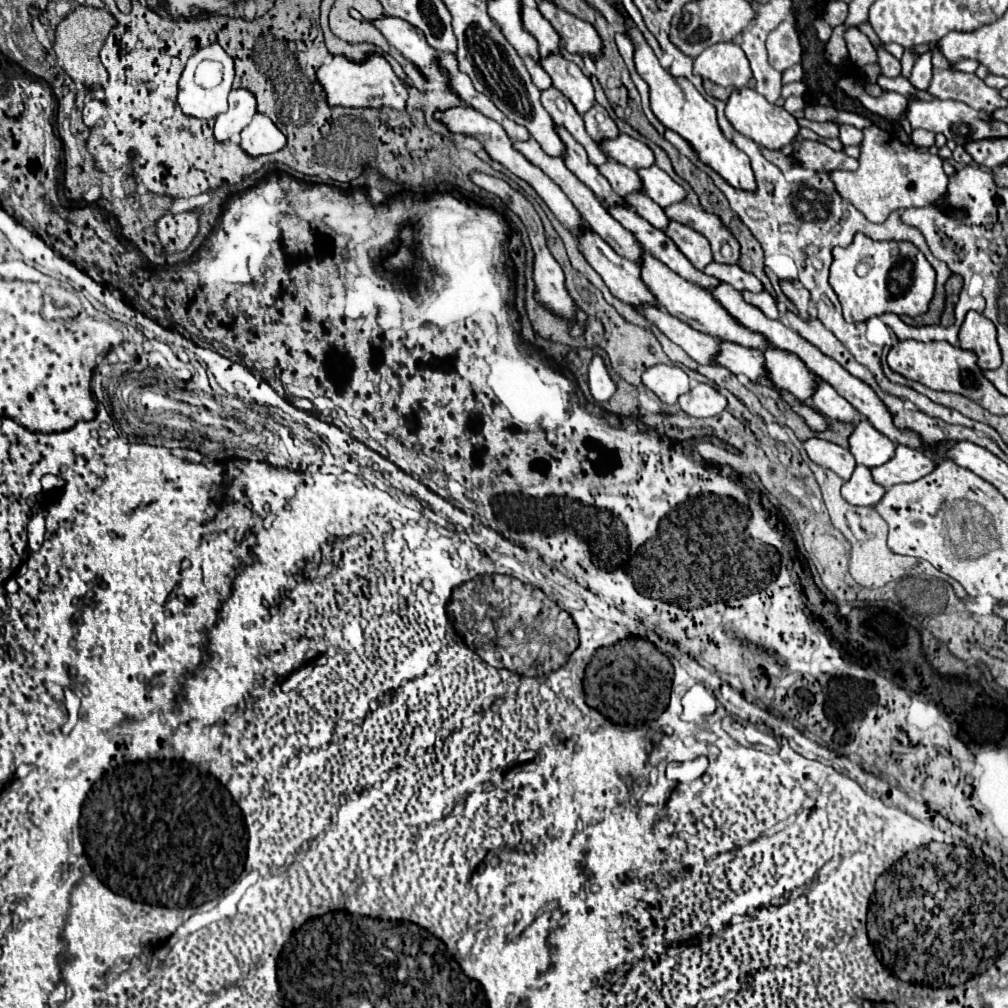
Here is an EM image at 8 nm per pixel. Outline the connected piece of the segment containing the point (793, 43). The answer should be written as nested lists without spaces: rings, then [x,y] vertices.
[[[782,22],[776,30],[772,30],[768,34],[766,48],[768,48],[770,66],[778,72],[784,72],[792,64],[798,64],[800,56],[802,56],[796,28],[790,22]]]

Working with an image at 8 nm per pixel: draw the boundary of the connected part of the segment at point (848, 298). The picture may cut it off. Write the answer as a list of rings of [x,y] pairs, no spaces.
[[[856,234],[848,248],[834,248],[832,254],[830,286],[842,304],[846,322],[866,322],[886,312],[918,316],[928,310],[936,272],[910,242],[874,242],[864,234]]]

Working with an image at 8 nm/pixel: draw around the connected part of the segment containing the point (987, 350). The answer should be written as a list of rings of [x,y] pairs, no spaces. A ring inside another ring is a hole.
[[[968,312],[958,334],[960,348],[970,350],[978,356],[982,370],[994,370],[1002,364],[1002,354],[996,342],[994,324],[980,312]]]

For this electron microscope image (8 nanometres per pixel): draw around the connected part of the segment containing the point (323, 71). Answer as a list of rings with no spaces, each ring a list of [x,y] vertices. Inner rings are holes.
[[[344,56],[328,58],[316,72],[318,82],[326,92],[326,100],[330,106],[342,108],[394,108],[404,110],[408,92],[406,86],[396,78],[390,64],[382,56],[370,56],[364,64],[352,64],[344,60]]]

